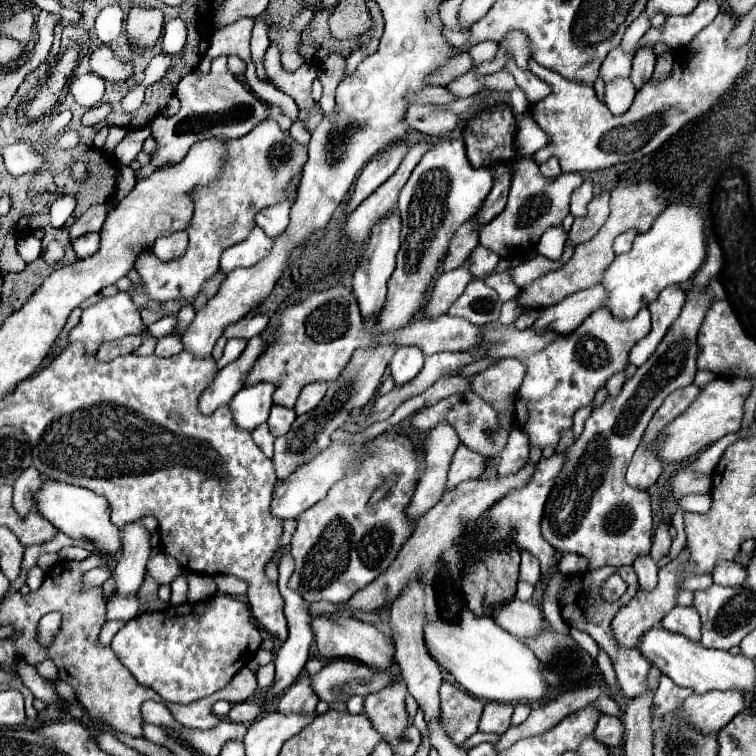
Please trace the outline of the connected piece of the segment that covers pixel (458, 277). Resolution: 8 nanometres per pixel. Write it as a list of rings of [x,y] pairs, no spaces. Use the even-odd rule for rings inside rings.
[[[465,261],[461,267],[439,275],[439,279],[435,281],[433,293],[429,297],[429,303],[425,307],[427,317],[437,317],[437,315],[447,313],[447,309],[453,305],[453,301],[465,291],[467,283],[473,279],[469,267],[471,267],[471,263]]]

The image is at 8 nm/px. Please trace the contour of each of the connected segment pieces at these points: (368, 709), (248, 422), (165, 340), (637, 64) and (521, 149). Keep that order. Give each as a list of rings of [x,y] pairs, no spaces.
[[[395,683],[393,687],[385,687],[385,691],[377,691],[365,697],[365,715],[377,733],[383,735],[383,741],[395,747],[403,733],[409,727],[409,715],[405,709],[405,683]]]
[[[260,382],[235,393],[229,403],[235,423],[247,431],[253,431],[257,425],[265,423],[273,405],[275,389],[277,387],[273,383]]]
[[[169,333],[161,339],[157,339],[157,349],[155,353],[159,357],[171,357],[171,355],[177,355],[183,351],[183,343],[181,343],[181,337],[177,333]]]
[[[643,47],[637,51],[635,59],[633,59],[633,65],[631,65],[631,83],[635,85],[635,89],[639,91],[653,75],[653,67],[655,67],[655,55],[649,47]]]
[[[525,113],[525,119],[521,121],[517,131],[517,145],[515,145],[517,155],[533,155],[547,145],[549,145],[549,137],[537,125],[533,125],[529,113]]]

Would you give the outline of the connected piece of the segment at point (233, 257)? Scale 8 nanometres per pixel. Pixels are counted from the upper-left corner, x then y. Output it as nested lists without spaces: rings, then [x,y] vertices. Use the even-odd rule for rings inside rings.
[[[255,227],[243,243],[237,243],[237,245],[229,247],[221,255],[219,269],[221,269],[223,275],[229,275],[231,271],[235,271],[239,267],[253,267],[265,255],[269,255],[271,247],[273,247],[273,239],[263,235],[263,231],[259,227]]]

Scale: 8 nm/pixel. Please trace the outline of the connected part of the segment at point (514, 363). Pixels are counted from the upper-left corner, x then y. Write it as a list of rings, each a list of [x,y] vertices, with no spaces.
[[[503,359],[489,371],[477,373],[473,379],[473,391],[481,393],[483,399],[497,405],[501,411],[501,423],[511,429],[513,425],[513,399],[519,391],[521,379],[525,377],[525,367],[517,359]]]

